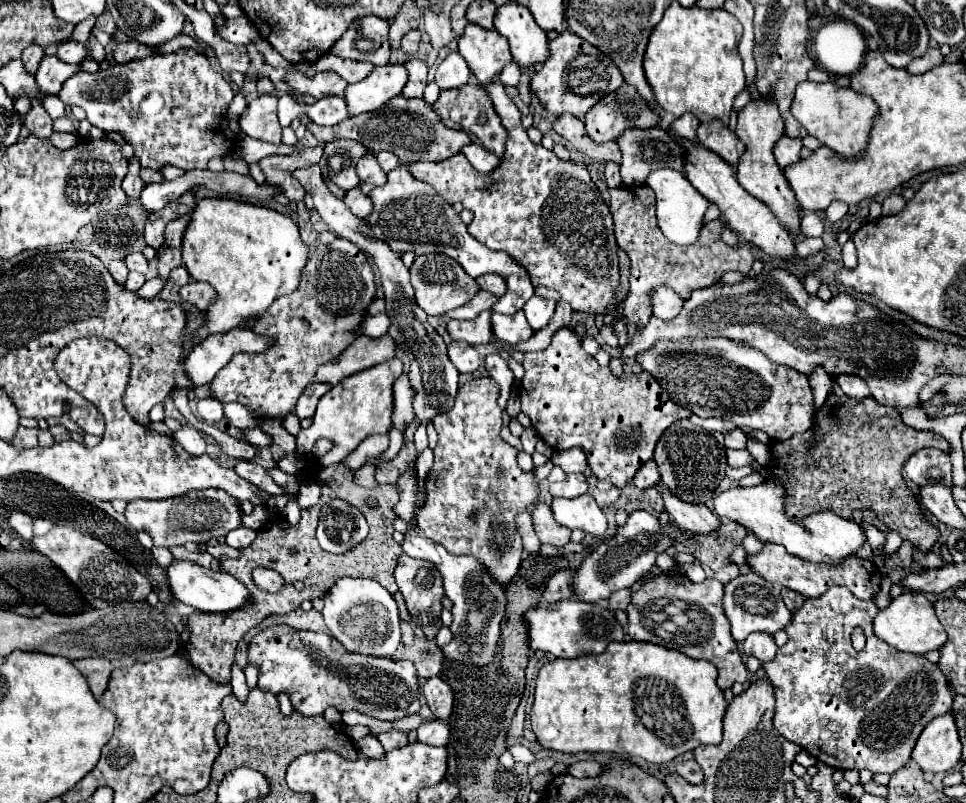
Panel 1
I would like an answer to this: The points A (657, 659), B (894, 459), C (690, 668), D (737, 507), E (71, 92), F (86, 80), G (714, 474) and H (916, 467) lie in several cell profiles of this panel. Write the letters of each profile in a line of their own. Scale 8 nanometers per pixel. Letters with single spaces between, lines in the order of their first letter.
A C
B
D
E F
G
H

